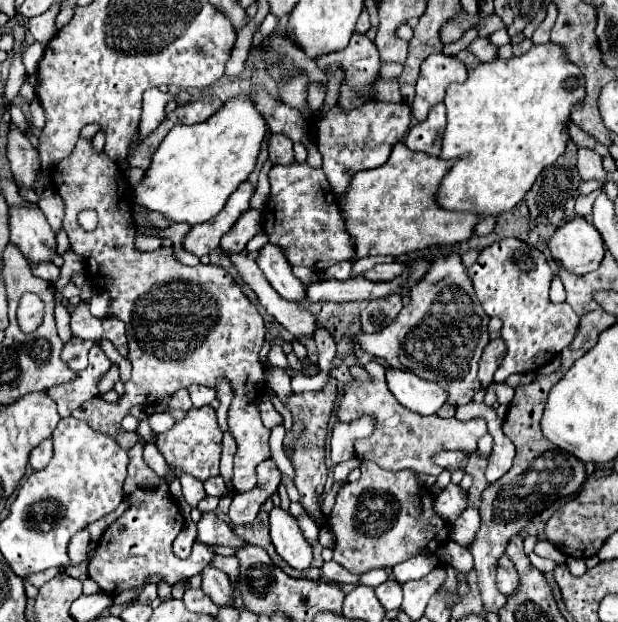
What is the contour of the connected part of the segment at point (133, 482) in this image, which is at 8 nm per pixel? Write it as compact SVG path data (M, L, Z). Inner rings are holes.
M137 443L129 449L129 475L125 479L125 497L131 501L131 507L103 533L99 539L95 557L89 563L89 577L101 587L101 591L119 595L127 589L145 587L149 575L159 575L163 583L177 585L191 579L209 564L216 554L212 546L196 542L187 559L175 557L171 545L183 529L183 517L175 505L173 495L169 493L167 483L153 473L151 467L143 461L143 445Z

